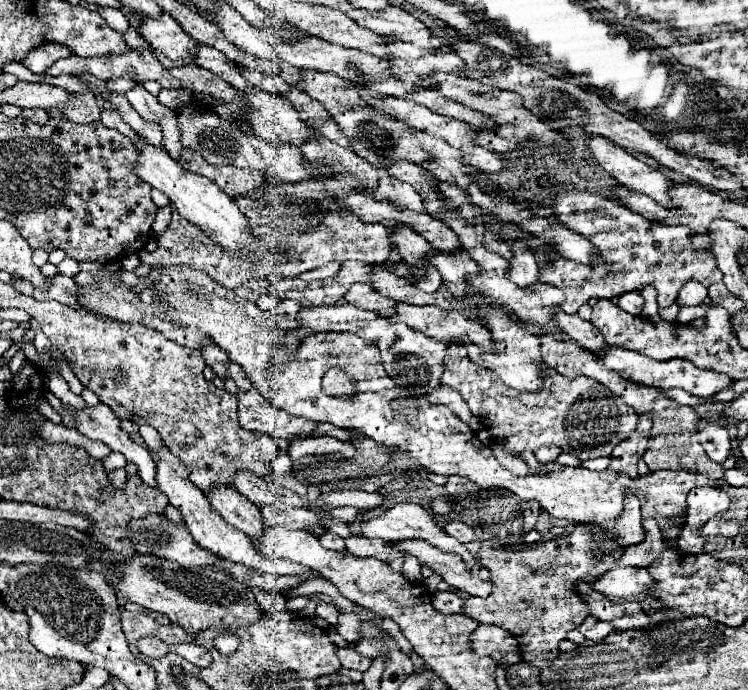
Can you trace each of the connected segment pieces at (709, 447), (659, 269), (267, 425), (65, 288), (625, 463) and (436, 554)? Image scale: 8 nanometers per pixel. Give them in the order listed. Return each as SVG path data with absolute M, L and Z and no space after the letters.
M706 418L700 420L698 442L704 446L708 458L712 458L714 462L722 464L728 458L728 454L732 450L730 440L732 440L732 436L724 426L720 426L718 422L710 422Z
M564 190L554 194L552 212L560 224L568 228L572 224L574 232L590 240L600 254L600 260L594 264L578 264L560 254L544 260L538 282L548 282L564 290L566 300L562 302L562 310L566 314L576 314L576 310L594 296L614 298L630 290L640 290L644 284L656 286L658 306L670 306L676 302L678 292L686 282L696 280L710 286L722 280L714 254L708 250L696 250L692 246L692 236L696 232L690 232L686 226L666 226L646 220L626 206L614 204L614 200L580 190Z
M234 362L228 364L228 376L230 376L230 378L236 382L236 386L238 386L236 398L238 398L238 418L240 418L242 428L246 428L246 430L256 430L256 432L268 432L268 434L272 434L272 436L276 436L276 438L286 438L288 442L304 440L304 438L308 438L308 436L314 434L314 430L316 430L316 426L318 426L316 422L312 422L312 420L308 420L308 418L290 416L288 412L284 412L284 410L276 408L274 404L270 404L270 402L258 392L247 374L238 364L234 364Z
M56 274L54 278L50 278L50 282L52 282L50 292L38 292L38 290L34 290L32 296L38 298L38 300L48 298L48 300L58 300L58 302L62 302L66 306L82 308L80 304L74 304L74 300L70 300L70 292L74 292L74 280L72 278L66 278L66 276Z
M642 414L638 418L638 426L636 426L634 434L626 442L622 442L620 446L616 446L612 450L610 470L624 472L630 478L638 476L636 464L642 458L642 454L646 452L646 444L648 444L648 438L650 438L650 428L652 428L652 416L650 414Z
M400 540L394 542L394 548L408 556L418 558L420 566L432 568L434 574L438 574L446 584L454 586L460 592L482 598L492 594L492 582L472 574L472 570L464 564L464 560L454 552L442 552L436 546L426 544L424 540Z

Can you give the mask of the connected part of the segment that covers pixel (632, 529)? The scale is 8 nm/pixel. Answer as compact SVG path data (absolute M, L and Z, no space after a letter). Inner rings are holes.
M626 492L624 498L624 506L622 506L622 514L616 518L614 528L604 530L606 538L612 538L618 542L618 546L628 548L632 544L640 544L644 542L646 530L640 524L640 504L638 498L632 492Z

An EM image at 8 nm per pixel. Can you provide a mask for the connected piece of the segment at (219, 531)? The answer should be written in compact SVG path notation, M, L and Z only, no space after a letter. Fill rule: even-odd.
M162 446L160 450L148 450L148 452L150 452L150 456L152 456L154 462L156 462L156 482L158 482L158 490L162 490L162 492L168 496L170 504L180 510L180 514L182 514L186 526L190 528L194 540L196 540L202 548L206 548L208 552L212 552L212 554L216 554L216 556L222 556L222 558L226 558L226 560L240 562L240 564L250 566L250 568L254 568L254 570L258 570L258 572L264 572L264 574L274 574L274 570L276 570L278 574L294 574L294 576L310 578L310 574L308 574L304 568L298 568L298 564L290 564L290 562L286 562L286 560L274 560L274 562L272 562L272 560L266 560L264 556L258 556L258 552L254 552L254 548L252 548L250 538L248 538L244 532L240 532L238 528L234 528L234 526L230 526L228 522L224 522L222 516L210 508L204 492L190 482L190 478L188 478L188 474L190 474L188 468L186 468L186 466L178 460L178 456L174 456L166 446Z

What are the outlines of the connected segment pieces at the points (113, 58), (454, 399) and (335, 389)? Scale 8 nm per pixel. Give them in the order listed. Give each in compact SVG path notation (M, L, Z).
M128 48L128 52L124 52L124 54L106 54L106 56L92 56L92 58L80 58L76 54L70 54L68 58L58 60L54 66L50 66L50 70L46 70L46 74L50 74L50 76L76 74L76 72L88 72L88 74L94 74L96 78L102 78L102 80L116 80L116 78L128 78L134 82L156 80L156 82L160 82L162 88L180 88L180 84L182 84L158 62L154 52L150 52L146 48Z
M438 388L434 392L430 392L430 396L426 396L432 404L444 404L450 408L452 414L456 414L460 420L464 420L466 424L470 424L470 418L472 418L472 412L470 408L464 404L462 396L458 396L458 392L454 392L452 388Z
M330 368L324 376L324 388L332 394L332 396L350 396L350 392L354 392L354 382L350 382L350 378L346 376L346 372L342 372L340 368Z

